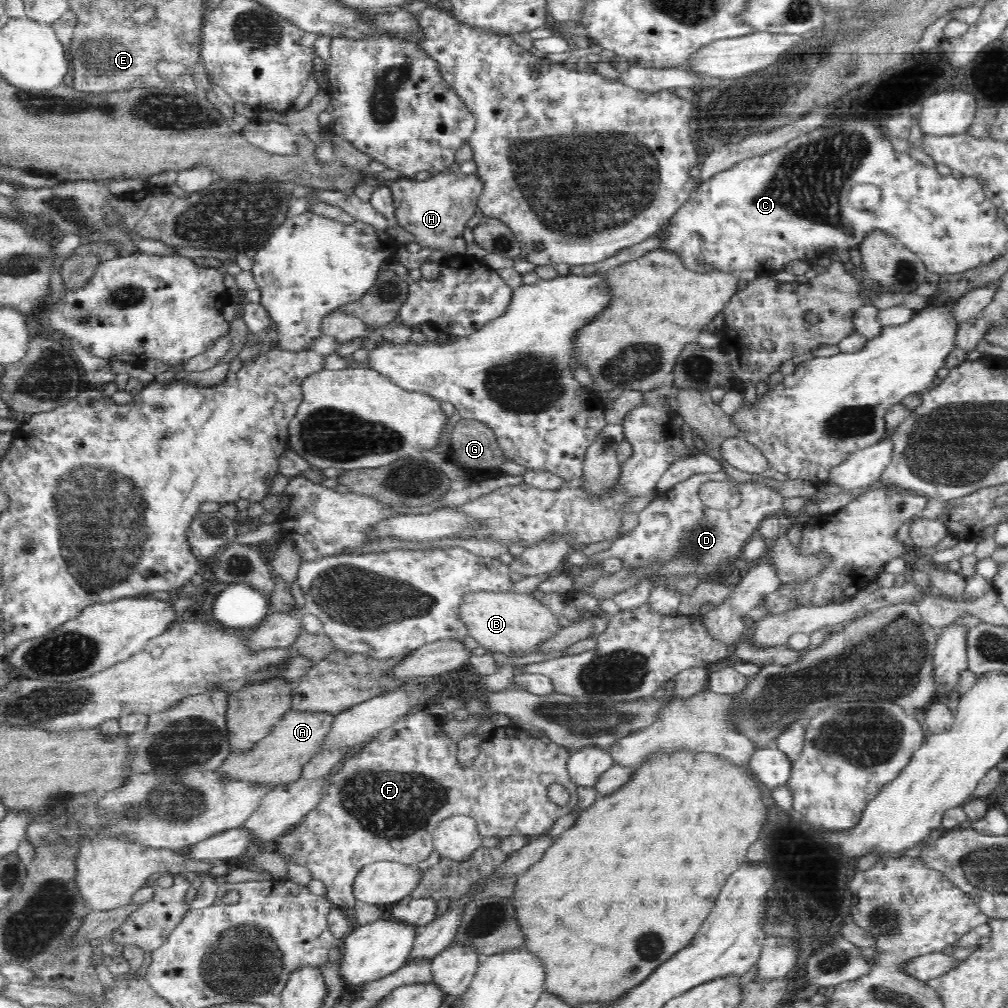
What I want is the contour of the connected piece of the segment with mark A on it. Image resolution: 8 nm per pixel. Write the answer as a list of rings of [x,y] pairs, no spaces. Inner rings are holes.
[[[290,709],[268,736],[258,740],[250,752],[231,752],[216,771],[226,779],[236,779],[260,785],[275,786],[300,779],[302,768],[322,750],[322,744],[332,728],[334,715],[325,712],[296,711]]]

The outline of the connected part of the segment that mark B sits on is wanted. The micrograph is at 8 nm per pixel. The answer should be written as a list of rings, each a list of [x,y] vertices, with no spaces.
[[[511,590],[469,592],[463,596],[459,615],[467,626],[468,635],[475,638],[486,652],[492,653],[534,651],[562,629],[562,621],[538,599],[531,594],[516,593]]]

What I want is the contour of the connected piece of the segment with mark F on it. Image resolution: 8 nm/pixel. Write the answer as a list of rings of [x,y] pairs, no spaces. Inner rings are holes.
[[[425,707],[415,709],[404,717],[400,717],[394,722],[394,724],[392,724],[392,726],[382,729],[382,732],[378,732],[372,741],[365,744],[364,748],[360,748],[360,751],[356,751],[354,754],[347,757],[334,769],[329,777],[326,777],[324,796],[322,796],[320,804],[318,804],[312,812],[308,812],[300,824],[275,840],[280,844],[278,848],[275,848],[275,851],[285,856],[287,863],[290,862],[292,864],[306,867],[310,873],[312,873],[312,879],[324,883],[327,890],[325,898],[335,907],[350,914],[356,902],[356,899],[354,899],[353,896],[354,882],[358,872],[360,872],[362,868],[366,867],[368,864],[373,864],[379,861],[389,861],[404,865],[418,865],[420,862],[427,860],[428,856],[435,851],[432,833],[436,830],[436,827],[442,822],[442,820],[447,819],[450,816],[458,814],[473,818],[483,837],[492,836],[492,838],[504,838],[518,835],[542,836],[546,834],[549,828],[552,828],[552,825],[556,820],[562,818],[562,816],[566,816],[566,814],[570,814],[570,812],[574,811],[574,808],[577,808],[577,786],[572,782],[567,771],[567,760],[569,759],[570,752],[572,752],[572,750],[567,747],[560,746],[555,742],[546,741],[546,739],[533,737],[528,730],[520,728],[520,731],[516,733],[514,738],[508,736],[508,734],[498,734],[498,736],[492,735],[488,739],[485,739],[481,744],[480,754],[472,760],[472,766],[464,768],[463,766],[460,766],[460,763],[457,761],[457,743],[455,740],[451,740],[451,738],[443,732],[442,722],[436,720],[431,713],[428,713]],[[551,784],[562,784],[568,789],[568,792],[572,794],[570,804],[566,804],[566,806],[556,806],[556,804],[552,804],[552,801],[546,796],[548,786]]]

